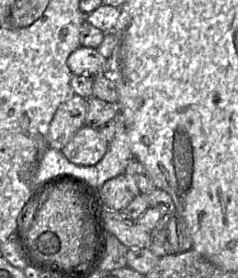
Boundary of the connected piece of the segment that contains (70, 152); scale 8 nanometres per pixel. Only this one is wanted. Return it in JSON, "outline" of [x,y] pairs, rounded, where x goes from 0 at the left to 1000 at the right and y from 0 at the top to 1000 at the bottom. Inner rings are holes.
{"outline":[[[353,450],[319,471],[256,547],[311,590],[378,597],[429,572],[454,522],[458,511],[433,496],[412,464]]]}

